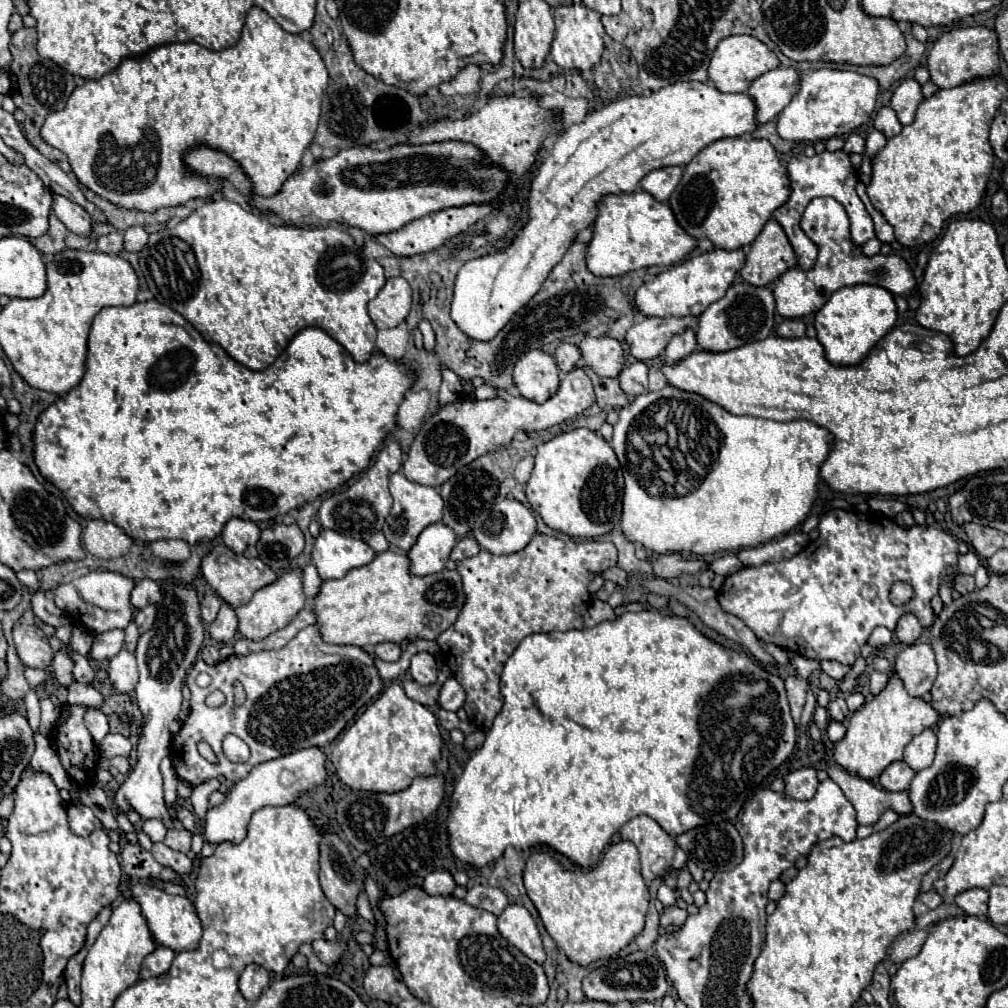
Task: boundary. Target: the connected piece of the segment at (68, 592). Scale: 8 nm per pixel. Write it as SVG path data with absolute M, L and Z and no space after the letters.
M89 571L87 575L73 579L67 585L59 585L55 589L55 603L59 609L67 611L67 617L73 625L85 627L87 631L99 635L111 629L125 629L133 619L133 605L129 601L129 593L135 589L135 581L113 571Z

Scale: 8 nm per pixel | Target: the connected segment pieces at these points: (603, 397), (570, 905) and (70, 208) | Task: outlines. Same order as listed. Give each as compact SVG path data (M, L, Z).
M579 365L593 381L593 387L595 387L595 403L607 411L607 409L621 409L629 403L627 395L621 391L617 379L611 379L611 377L599 377L593 369L589 367L583 367Z
M629 841L613 843L601 861L593 869L577 869L577 871L565 871L561 867L555 867L555 861L547 853L531 853L523 871L523 883L527 889L529 899L533 901L535 909L539 911L539 917L551 935L551 939L557 943L557 947L577 965L587 967L593 961L599 959L611 959L617 957L621 949L625 949L641 931L645 925L645 913L649 907L649 891L641 877L641 865L637 847Z
M55 195L53 197L53 213L75 235L81 235L81 237L89 237L91 235L93 221L91 221L91 215L81 205L77 205L77 203L61 197L61 195Z

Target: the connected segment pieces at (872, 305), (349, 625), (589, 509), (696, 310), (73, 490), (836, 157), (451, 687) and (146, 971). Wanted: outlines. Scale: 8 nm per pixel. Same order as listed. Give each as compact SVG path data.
M853 285L835 291L829 301L815 315L817 339L825 347L825 357L833 365L849 367L861 363L869 347L885 337L897 321L897 305L893 295L877 285Z
M383 551L377 553L369 565L349 571L343 579L323 581L321 593L313 601L323 641L371 647L385 641L403 643L405 639L433 641L449 629L467 601L461 575L457 571L443 569L435 575L417 577L409 571L409 567L411 561L407 555Z
M579 427L537 447L527 499L543 521L569 537L593 539L609 533L621 519L623 473L611 445L591 429Z
M715 249L711 253L689 257L677 265L671 265L657 277L645 281L635 293L635 307L647 317L699 317L711 303L719 301L729 285L733 283L737 271L743 267L745 253Z
M157 301L135 303L131 307L101 309L95 315L89 331L85 375L81 383L73 387L65 397L59 397L55 403L51 403L37 417L33 429L35 465L39 467L41 475L63 493L73 511L85 519L111 521L135 541L153 543L163 539L183 539L189 545L197 545L201 541L215 539L223 531L225 523L233 517L247 521L269 521L285 515L297 505L303 505L331 489L337 489L369 465L375 449L395 427L397 407L413 383L413 371L409 365L391 363L381 353L375 353L367 363L355 363L351 355L319 327L307 327L299 331L295 339L287 345L287 349L275 359L275 363L263 371L251 371L239 365L219 345L207 343L201 335L197 343L183 327L189 327L189 323L179 313Z
M823 151L823 153L817 153L815 157L795 155L795 157L787 163L787 171L789 171L791 195L789 195L787 203L781 205L781 207L773 213L773 217L775 217L775 219L781 223L781 227L785 229L785 233L787 233L791 245L793 245L793 251L795 251L795 255L799 257L799 263L797 263L797 265L799 265L803 271L813 269L813 265L815 265L815 261L817 261L817 253L819 253L817 245L801 231L801 225L799 225L805 207L807 207L809 201L815 199L815 197L833 197L835 201L839 201L839 203L845 207L845 211L847 211L847 215L849 215L849 223L851 223L851 227L849 227L849 231L851 231L851 241L853 241L855 245L863 245L863 243L867 243L869 239L875 237L873 219L871 219L871 215L867 213L865 205L861 203L861 199L859 199L857 193L855 193L857 171L853 169L851 159L849 159L849 155L847 155L845 151L835 151L835 153Z
M449 677L443 687L441 687L441 695L439 695L439 705L447 711L459 711L465 703L465 689L461 687L461 683L453 677Z
M157 947L151 955L145 957L143 967L141 967L141 977L143 979L151 979L151 977L159 977L163 973L169 971L171 963L175 959L175 953L167 947Z

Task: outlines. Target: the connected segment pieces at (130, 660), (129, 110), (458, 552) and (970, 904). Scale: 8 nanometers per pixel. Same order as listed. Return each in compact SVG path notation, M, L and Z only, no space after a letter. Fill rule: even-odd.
M121 649L111 661L109 661L109 681L115 685L119 693L131 693L137 685L137 663L135 655L127 649Z
M253 7L249 11L249 15L247 15L241 41L231 49L209 51L209 49L205 49L205 47L201 47L197 43L169 43L169 45L163 45L163 47L157 47L157 49L149 51L141 59L125 59L113 73L107 73L99 81L85 81L85 85L75 87L75 91L71 93L65 109L47 115L47 119L45 119L43 127L41 127L41 137L43 137L45 143L49 143L51 147L55 147L55 149L59 149L59 151L63 151L67 155L67 159L71 163L71 169L77 175L81 185L85 185L87 189L91 189L93 193L97 193L99 197L111 201L113 205L117 205L121 209L155 213L155 211L159 211L163 207L185 205L187 201L193 201L193 199L213 201L213 195L223 189L225 181L223 179L207 179L203 175L193 173L187 167L185 155L189 151L197 149L197 147L209 147L209 149L215 149L215 151L221 151L221 153L229 155L233 161L239 163L243 173L249 177L253 195L273 197L277 191L281 191L287 177L291 177L297 171L297 167L301 165L301 157L303 157L305 149L311 145L311 141L315 137L317 123L319 123L319 113L321 113L321 99L323 99L327 81L329 81L327 69L325 69L325 63L321 61L317 49L309 41L305 41L301 35L293 35L293 33L283 31L279 27L279 23L275 23L275 19L271 19L259 7Z
M467 535L467 537L463 537L463 539L457 541L457 547L453 549L451 559L453 559L453 561L461 561L461 559L469 559L469 557L473 557L473 555L477 555L477 553L479 553L479 543L477 543L477 539L475 539L473 535Z
M969 889L955 897L955 903L967 915L977 915L977 917L987 915L987 901L989 901L989 893L985 889Z

